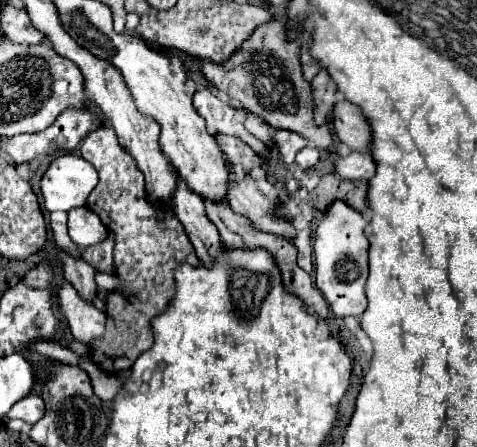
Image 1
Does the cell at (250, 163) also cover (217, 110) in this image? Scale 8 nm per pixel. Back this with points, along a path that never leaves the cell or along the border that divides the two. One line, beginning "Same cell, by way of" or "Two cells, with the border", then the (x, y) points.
Two cells, with the border (215, 136), (217, 134), (236, 136), (238, 139), (244, 141), (244, 143), (247, 143), (259, 156), (263, 157), (264, 159)

